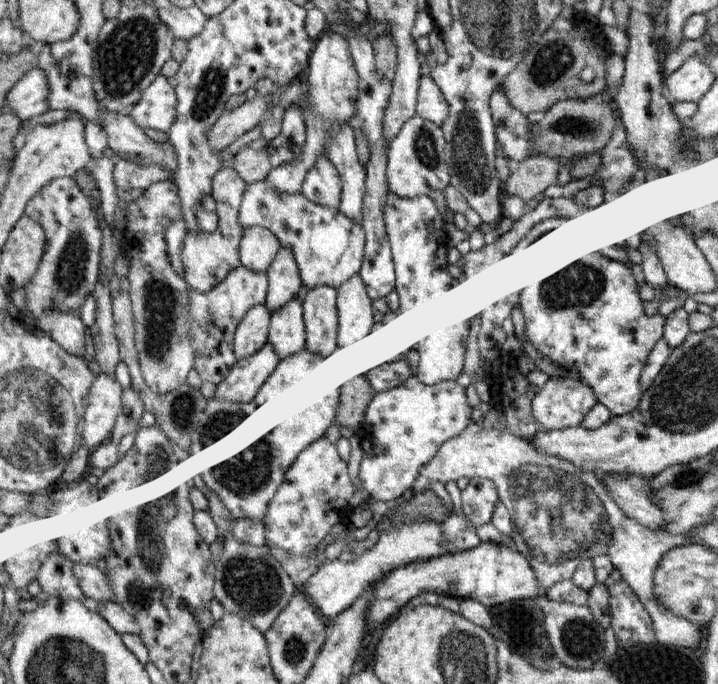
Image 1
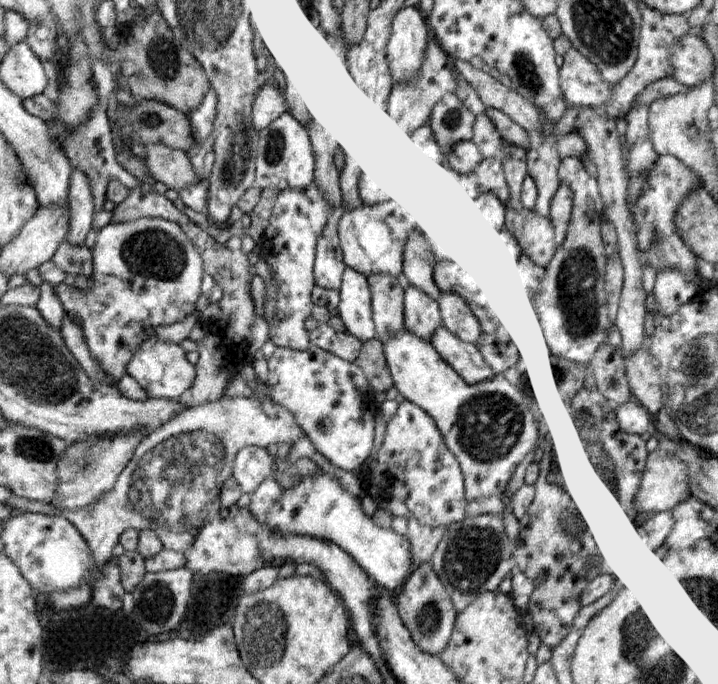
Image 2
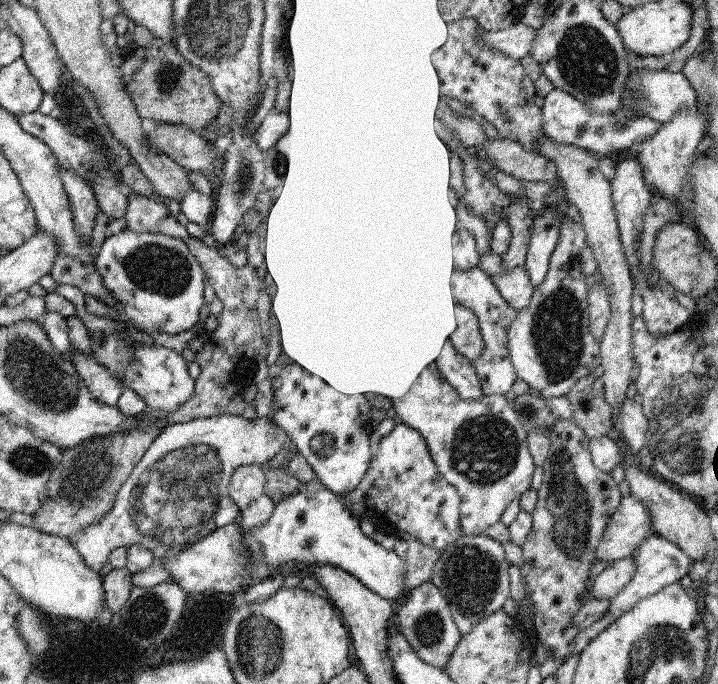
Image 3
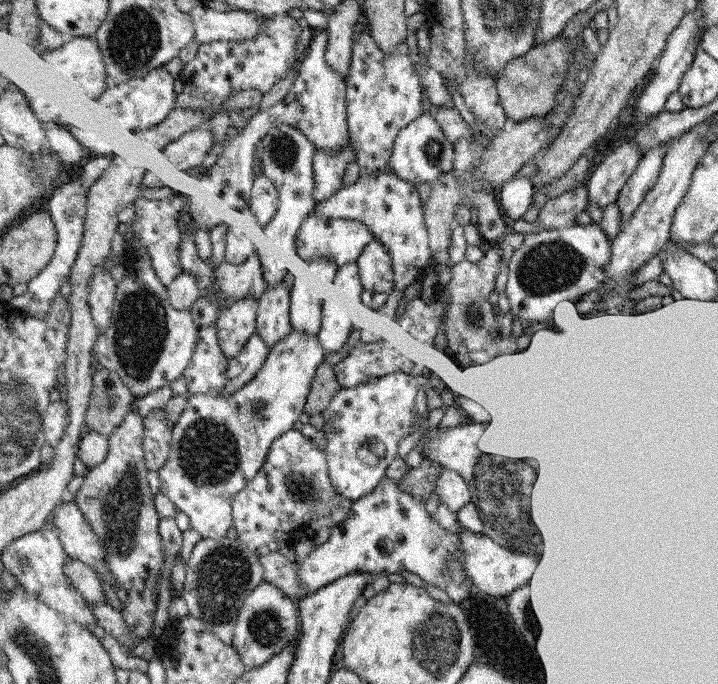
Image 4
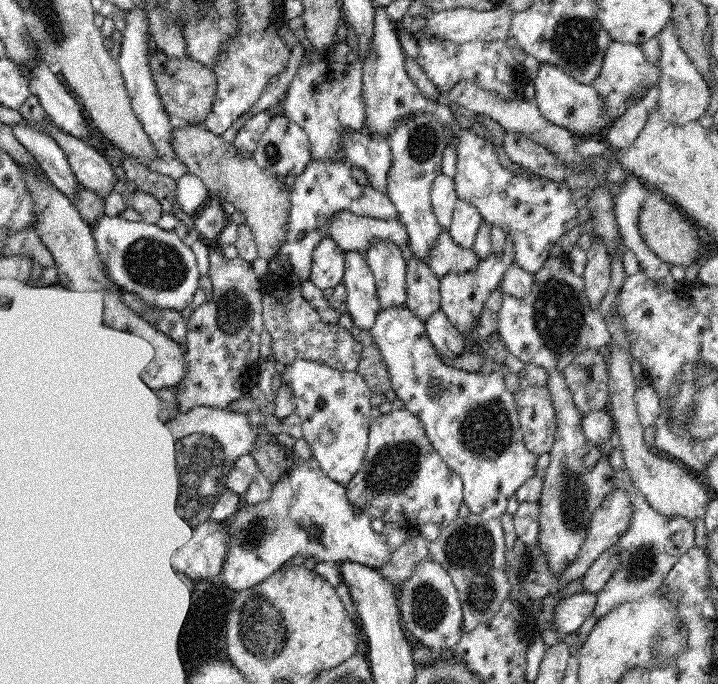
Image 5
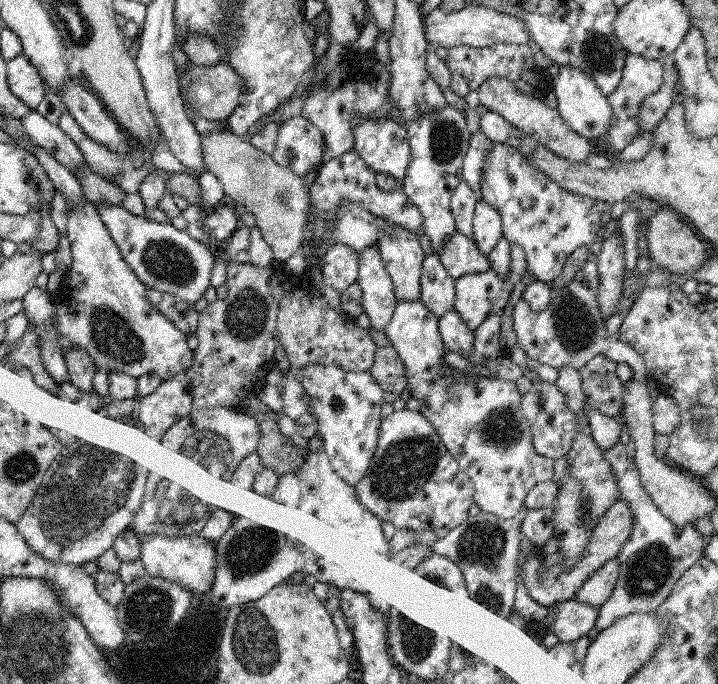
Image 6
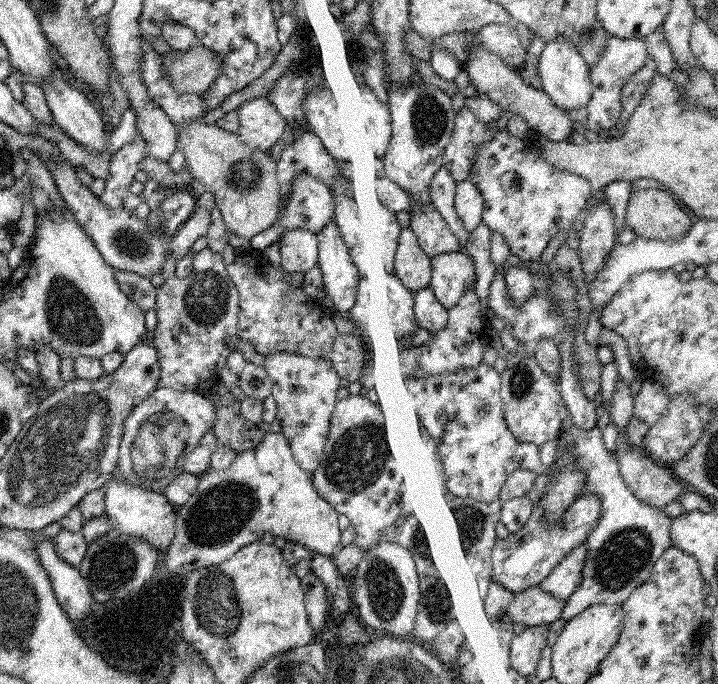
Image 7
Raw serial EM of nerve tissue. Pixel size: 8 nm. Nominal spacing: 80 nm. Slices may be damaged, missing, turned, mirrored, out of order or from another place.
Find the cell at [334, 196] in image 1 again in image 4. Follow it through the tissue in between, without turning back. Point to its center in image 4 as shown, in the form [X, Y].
[329, 168]

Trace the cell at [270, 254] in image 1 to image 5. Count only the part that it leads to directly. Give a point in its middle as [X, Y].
[466, 224]

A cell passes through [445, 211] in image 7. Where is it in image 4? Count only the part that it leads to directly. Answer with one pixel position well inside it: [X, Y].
[262, 200]

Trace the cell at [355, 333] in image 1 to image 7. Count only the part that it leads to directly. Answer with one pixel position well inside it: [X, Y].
[340, 274]

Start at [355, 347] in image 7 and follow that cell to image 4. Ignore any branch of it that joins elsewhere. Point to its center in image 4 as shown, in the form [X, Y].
[321, 390]

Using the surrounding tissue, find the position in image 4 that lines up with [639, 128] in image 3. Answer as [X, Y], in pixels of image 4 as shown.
[66, 127]

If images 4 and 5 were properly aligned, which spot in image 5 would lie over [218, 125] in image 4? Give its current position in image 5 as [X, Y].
[486, 122]

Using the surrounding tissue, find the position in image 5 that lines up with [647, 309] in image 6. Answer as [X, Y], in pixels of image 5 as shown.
[635, 296]

